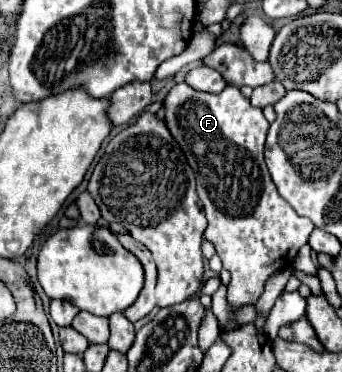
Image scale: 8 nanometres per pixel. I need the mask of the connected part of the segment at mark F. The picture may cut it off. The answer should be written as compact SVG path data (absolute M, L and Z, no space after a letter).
M178 83L166 95L164 107L166 125L196 175L198 197L208 217L204 237L214 243L224 269L232 277L228 303L232 307L254 305L262 295L266 279L292 265L298 249L308 243L314 229L312 221L296 215L278 195L264 163L264 143L270 123L264 119L262 109L252 107L236 87L226 87L222 93L212 95Z

